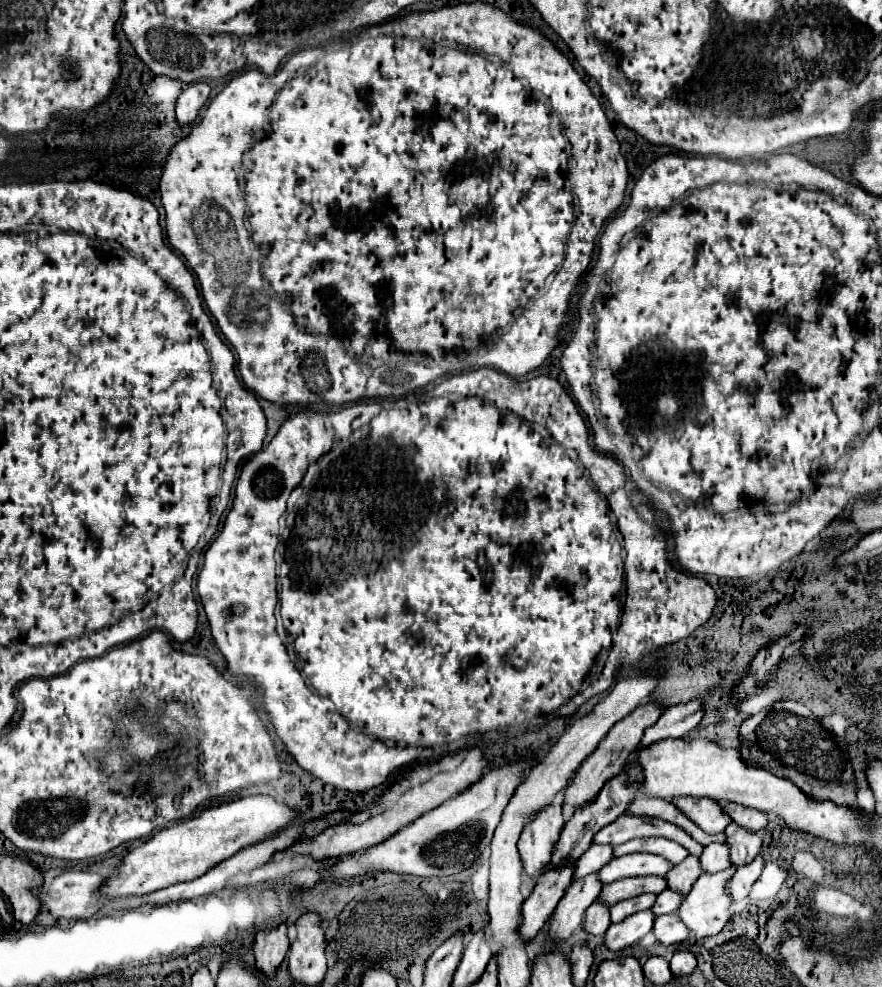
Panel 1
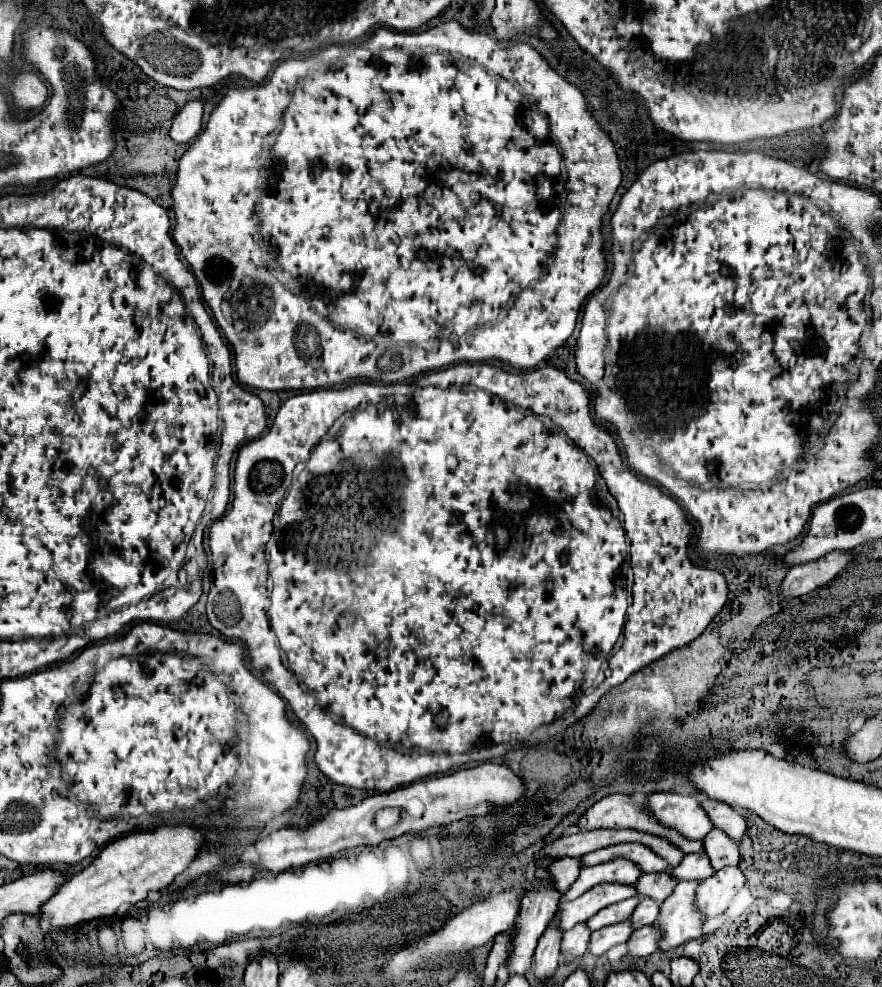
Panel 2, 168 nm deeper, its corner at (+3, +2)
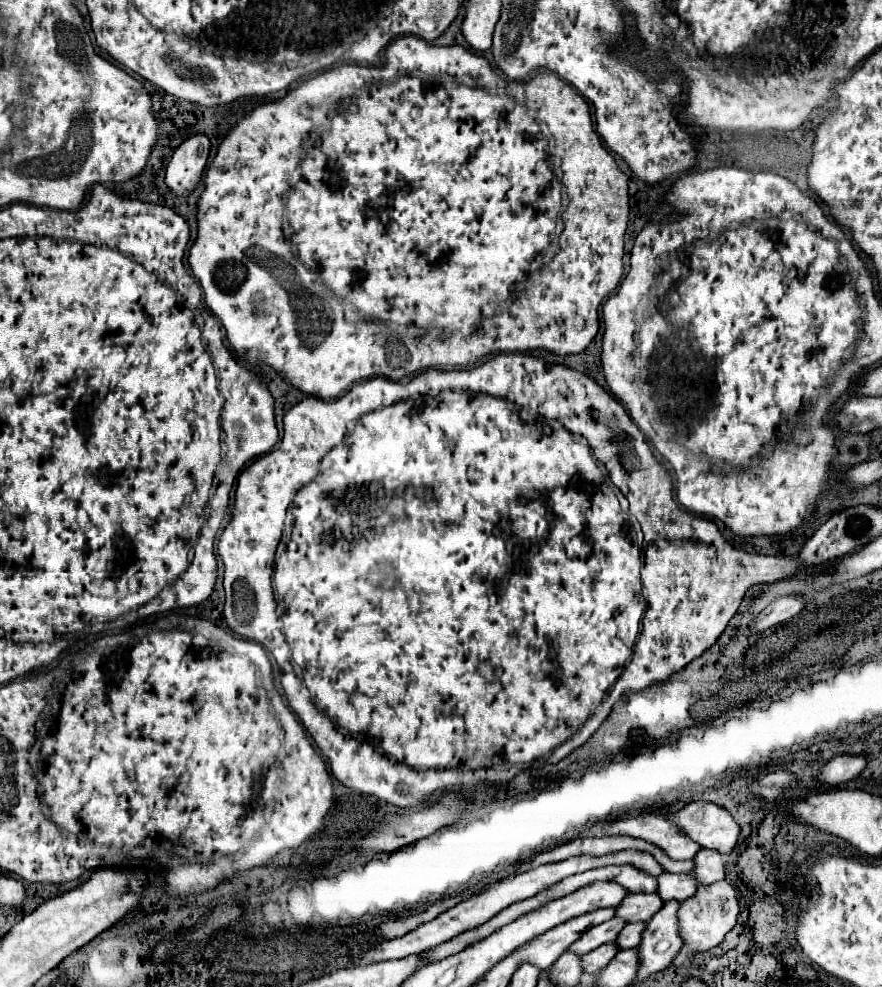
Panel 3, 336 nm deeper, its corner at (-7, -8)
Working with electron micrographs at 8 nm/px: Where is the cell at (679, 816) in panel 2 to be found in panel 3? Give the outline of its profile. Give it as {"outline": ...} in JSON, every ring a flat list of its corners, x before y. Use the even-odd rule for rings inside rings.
{"outline":[[659,812,623,816,613,824,609,834,629,834,635,838,643,838,663,848,673,860,691,860,701,848,695,846,695,842,691,842,691,838,687,838,685,834,679,834,679,830,671,826,671,818]]}

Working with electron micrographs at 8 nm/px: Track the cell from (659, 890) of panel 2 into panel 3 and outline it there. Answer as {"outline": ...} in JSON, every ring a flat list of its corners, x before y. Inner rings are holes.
{"outline":[[631,894,617,906,617,916,627,922,647,922,657,910,661,910,663,900,657,894]]}

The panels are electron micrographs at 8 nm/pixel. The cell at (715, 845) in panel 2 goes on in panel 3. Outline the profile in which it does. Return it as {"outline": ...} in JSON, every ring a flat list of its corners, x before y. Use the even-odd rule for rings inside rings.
{"outline":[[699,850,695,856,693,876,699,884,713,884,725,880,725,862,717,850]]}

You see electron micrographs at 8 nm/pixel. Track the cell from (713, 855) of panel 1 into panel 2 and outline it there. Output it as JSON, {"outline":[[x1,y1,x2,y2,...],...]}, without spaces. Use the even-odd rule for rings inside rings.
{"outline":[[705,852,683,856,681,864,671,868,671,878,675,880,693,880,701,882,709,876,713,876,713,868,709,868,709,860,705,860]]}

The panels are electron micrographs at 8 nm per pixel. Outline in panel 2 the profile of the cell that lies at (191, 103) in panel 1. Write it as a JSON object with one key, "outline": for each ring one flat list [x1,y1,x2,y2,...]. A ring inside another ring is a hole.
{"outline":[[189,102,175,118,169,136,177,144,191,142,199,132,201,132,201,116,203,116,203,106,201,102]]}

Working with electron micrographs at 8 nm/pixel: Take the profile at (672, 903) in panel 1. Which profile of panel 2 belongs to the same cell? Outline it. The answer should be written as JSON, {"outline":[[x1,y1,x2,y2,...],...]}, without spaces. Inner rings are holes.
{"outline":[[639,900,637,908,629,916,629,920,631,920,633,930,639,930,647,924,653,924,657,916,659,916,659,904,655,900]]}

